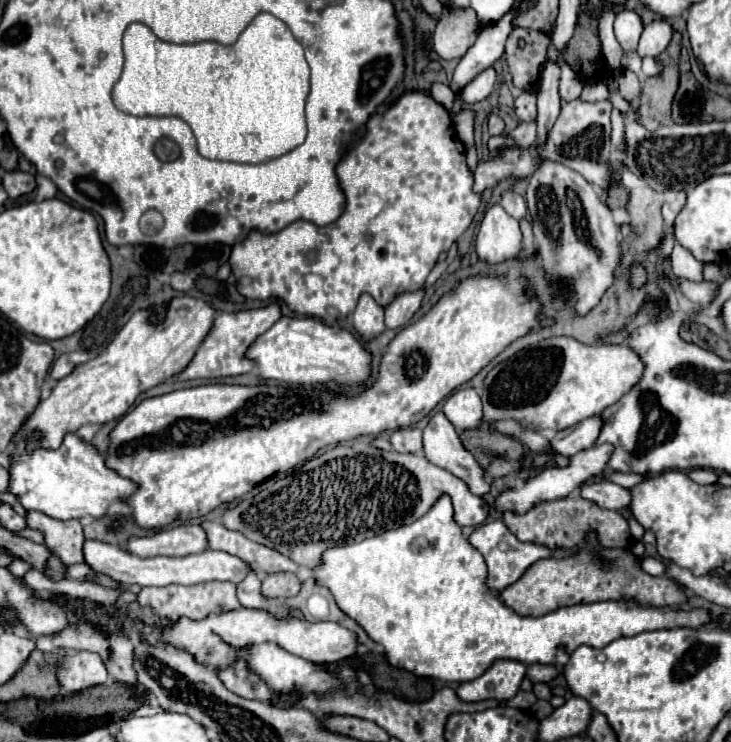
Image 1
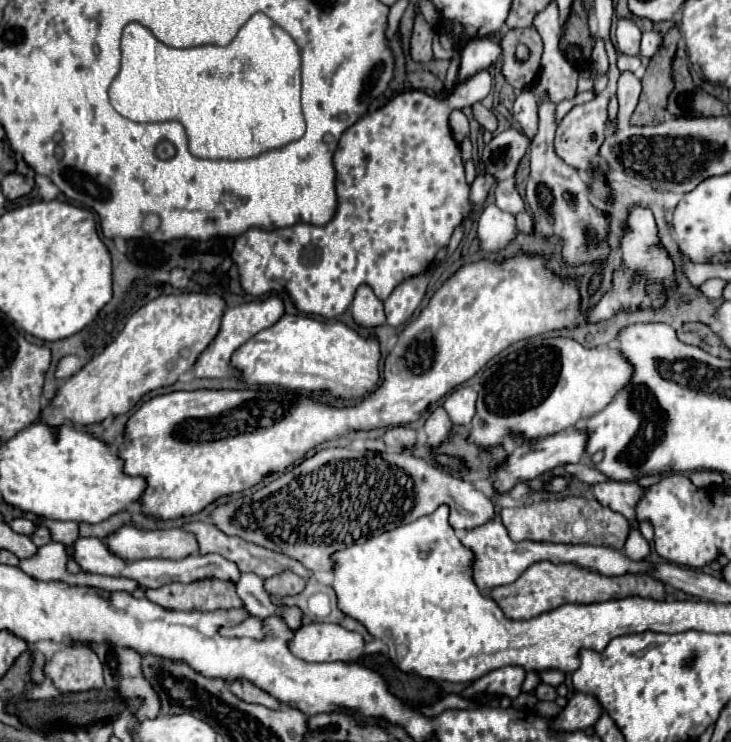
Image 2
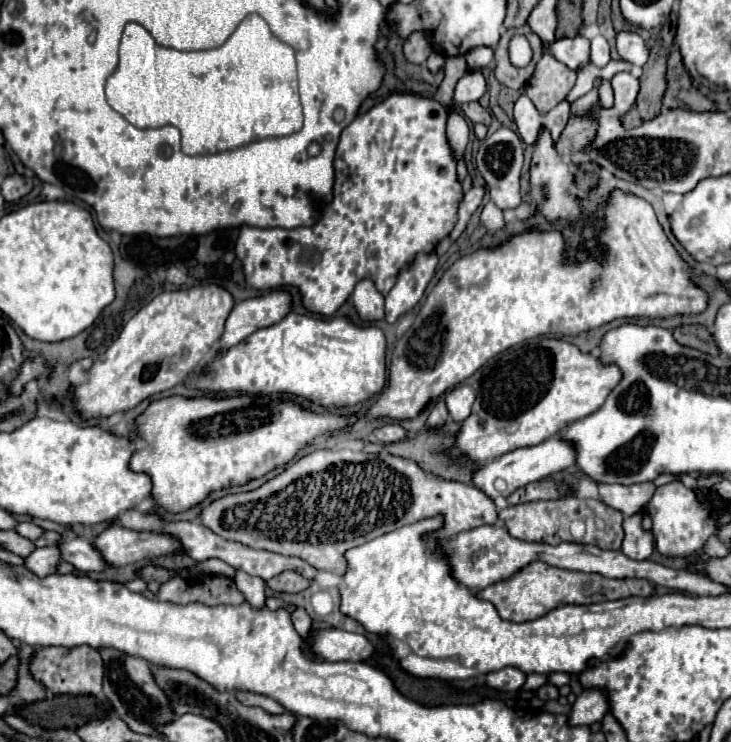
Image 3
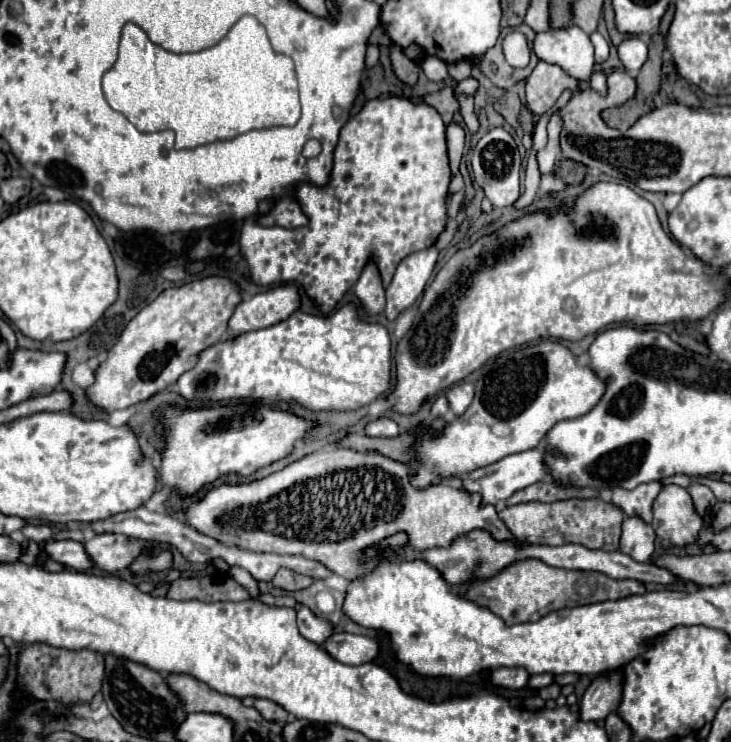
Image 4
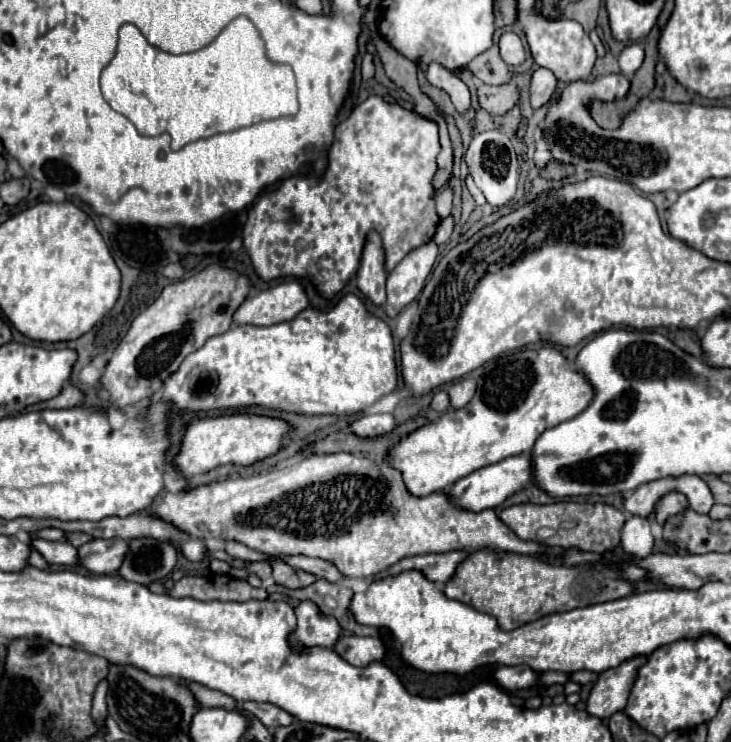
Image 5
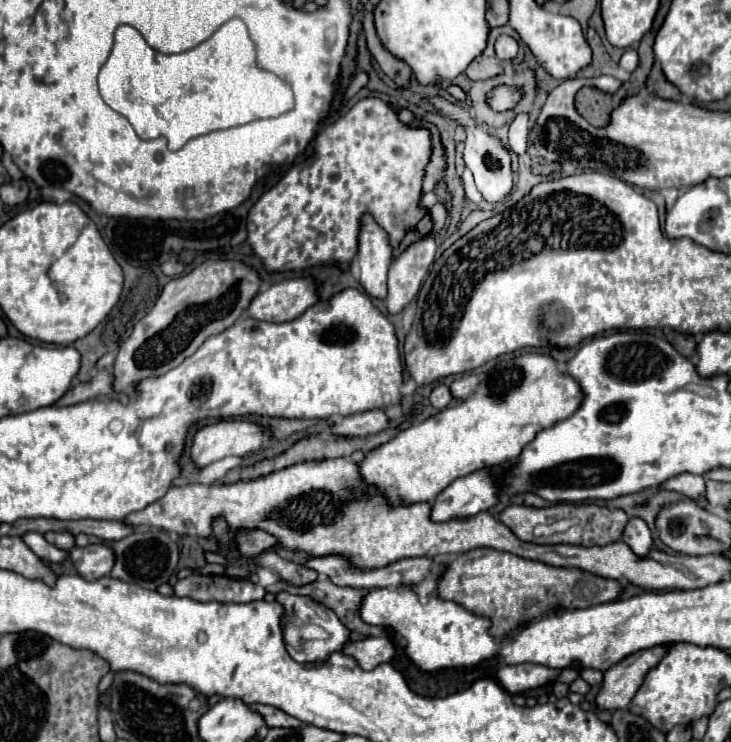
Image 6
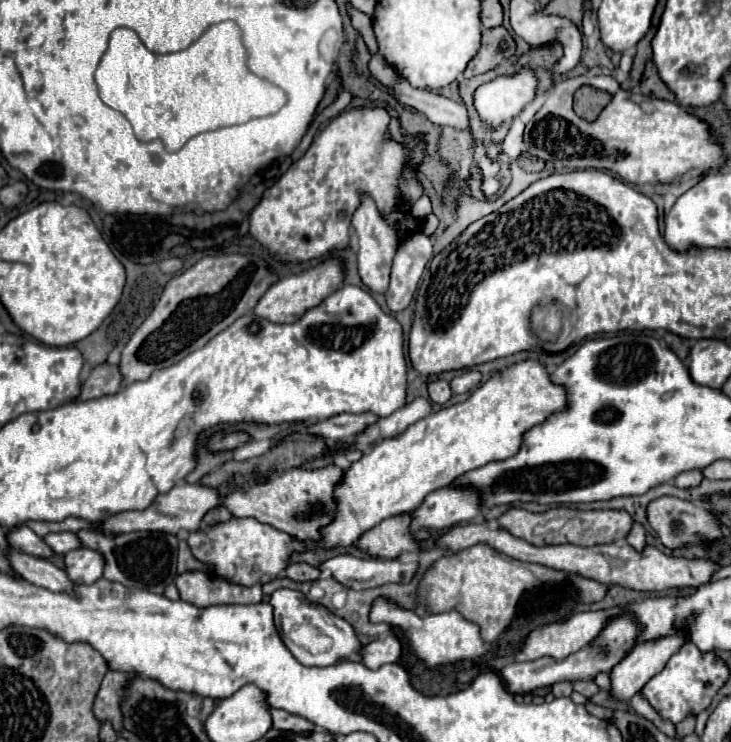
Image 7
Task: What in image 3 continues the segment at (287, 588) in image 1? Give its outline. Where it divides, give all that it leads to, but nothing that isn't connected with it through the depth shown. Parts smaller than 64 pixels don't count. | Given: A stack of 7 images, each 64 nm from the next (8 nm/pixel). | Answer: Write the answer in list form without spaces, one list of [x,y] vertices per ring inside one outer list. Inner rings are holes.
[[[286,570],[286,572],[280,572],[278,576],[274,576],[272,580],[266,582],[266,586],[274,592],[302,592],[310,586],[310,580],[306,580],[304,576],[300,576],[298,572],[292,572],[292,570]]]

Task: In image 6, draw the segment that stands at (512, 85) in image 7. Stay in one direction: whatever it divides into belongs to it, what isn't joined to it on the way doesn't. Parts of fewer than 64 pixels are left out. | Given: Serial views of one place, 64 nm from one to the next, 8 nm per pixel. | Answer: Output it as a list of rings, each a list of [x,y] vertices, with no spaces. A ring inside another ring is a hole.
[[[500,84],[500,86],[492,88],[492,90],[486,94],[486,102],[488,102],[490,110],[494,110],[494,112],[514,110],[516,104],[520,102],[520,98],[522,98],[520,88],[516,88],[516,86],[506,86],[506,84]]]

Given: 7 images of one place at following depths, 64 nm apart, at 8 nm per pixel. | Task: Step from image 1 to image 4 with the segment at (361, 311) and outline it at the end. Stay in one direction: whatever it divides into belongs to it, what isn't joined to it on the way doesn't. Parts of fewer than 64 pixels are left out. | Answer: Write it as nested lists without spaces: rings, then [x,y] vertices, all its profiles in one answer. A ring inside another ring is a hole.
[[[368,262],[364,266],[362,276],[356,282],[354,292],[360,298],[360,302],[362,302],[366,312],[376,314],[376,312],[384,310],[384,304],[386,304],[386,300],[384,300],[384,286],[382,286],[382,278],[380,278],[380,272],[378,272],[374,262]]]

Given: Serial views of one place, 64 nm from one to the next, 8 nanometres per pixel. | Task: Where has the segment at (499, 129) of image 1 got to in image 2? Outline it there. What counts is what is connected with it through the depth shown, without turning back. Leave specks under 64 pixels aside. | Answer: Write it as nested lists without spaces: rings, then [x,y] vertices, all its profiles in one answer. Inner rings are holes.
[[[474,104],[472,108],[474,108],[474,118],[476,118],[476,122],[478,122],[480,126],[484,126],[486,130],[494,132],[494,130],[496,130],[496,116],[492,114],[492,110],[488,110],[488,108],[484,108],[484,106],[478,106],[478,104]]]

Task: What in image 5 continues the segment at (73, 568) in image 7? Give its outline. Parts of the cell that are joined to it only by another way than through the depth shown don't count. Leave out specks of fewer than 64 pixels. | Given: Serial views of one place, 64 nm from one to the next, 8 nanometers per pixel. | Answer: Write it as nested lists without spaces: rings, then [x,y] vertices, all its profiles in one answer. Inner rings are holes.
[[[92,540],[78,548],[78,562],[92,574],[114,574],[124,560],[126,540]]]

